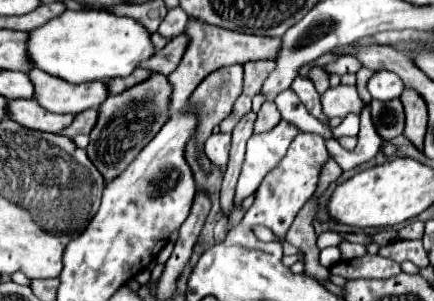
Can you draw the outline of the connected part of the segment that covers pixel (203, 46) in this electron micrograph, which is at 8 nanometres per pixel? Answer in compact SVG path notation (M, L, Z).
M189 19L185 35L189 37L189 45L187 45L187 49L183 53L183 59L177 65L177 69L169 75L169 83L173 85L173 103L171 103L173 111L181 109L189 101L191 93L197 89L197 85L209 73L213 73L213 71L217 71L221 67L235 65L235 63L257 61L257 59L275 59L277 47L281 47L281 39L277 39L277 37L245 35L245 33L229 31L229 29L223 29L223 27L207 25L207 23L195 21L195 19Z

